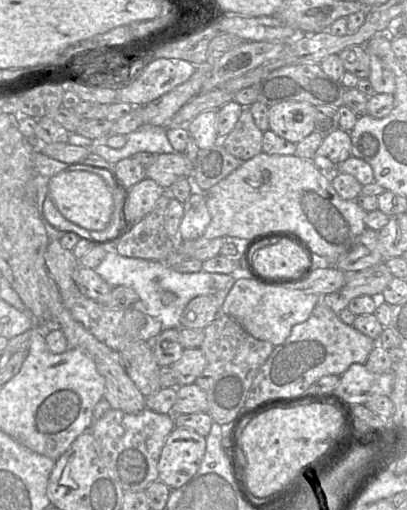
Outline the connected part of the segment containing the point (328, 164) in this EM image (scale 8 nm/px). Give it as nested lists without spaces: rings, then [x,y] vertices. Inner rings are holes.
[[[338,128],[323,139],[312,161],[319,170],[332,175],[337,166],[351,156],[351,146],[350,132]]]

